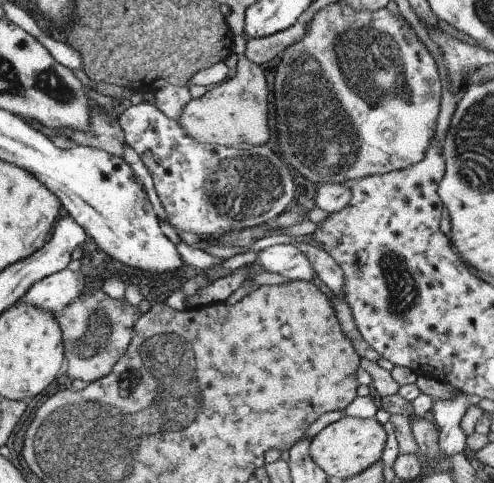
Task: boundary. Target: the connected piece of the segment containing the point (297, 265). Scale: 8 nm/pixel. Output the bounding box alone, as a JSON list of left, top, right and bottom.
[254,245,316,281]

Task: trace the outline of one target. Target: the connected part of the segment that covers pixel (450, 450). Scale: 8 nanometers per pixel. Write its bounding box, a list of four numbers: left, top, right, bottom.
[432,392,469,456]

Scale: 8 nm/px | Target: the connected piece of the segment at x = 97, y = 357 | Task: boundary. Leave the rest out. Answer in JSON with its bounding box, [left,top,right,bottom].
[55,289,140,383]

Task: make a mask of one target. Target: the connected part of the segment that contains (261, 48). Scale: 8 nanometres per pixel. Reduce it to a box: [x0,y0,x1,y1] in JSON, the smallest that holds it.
[245,19,308,65]

